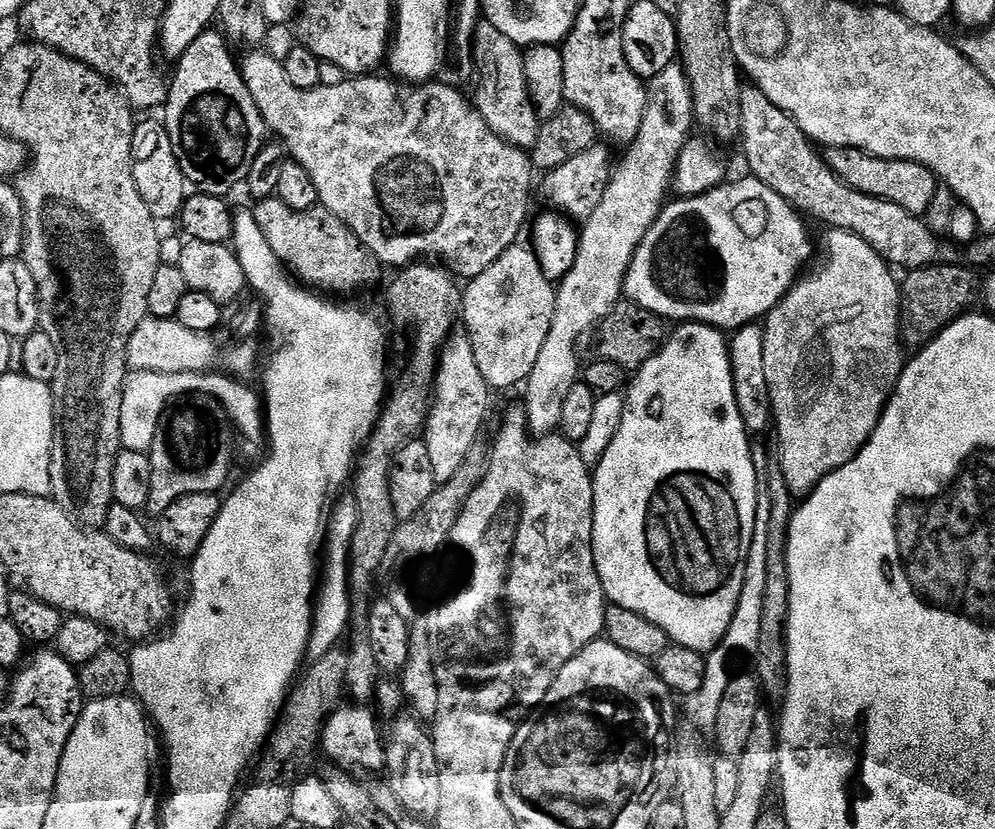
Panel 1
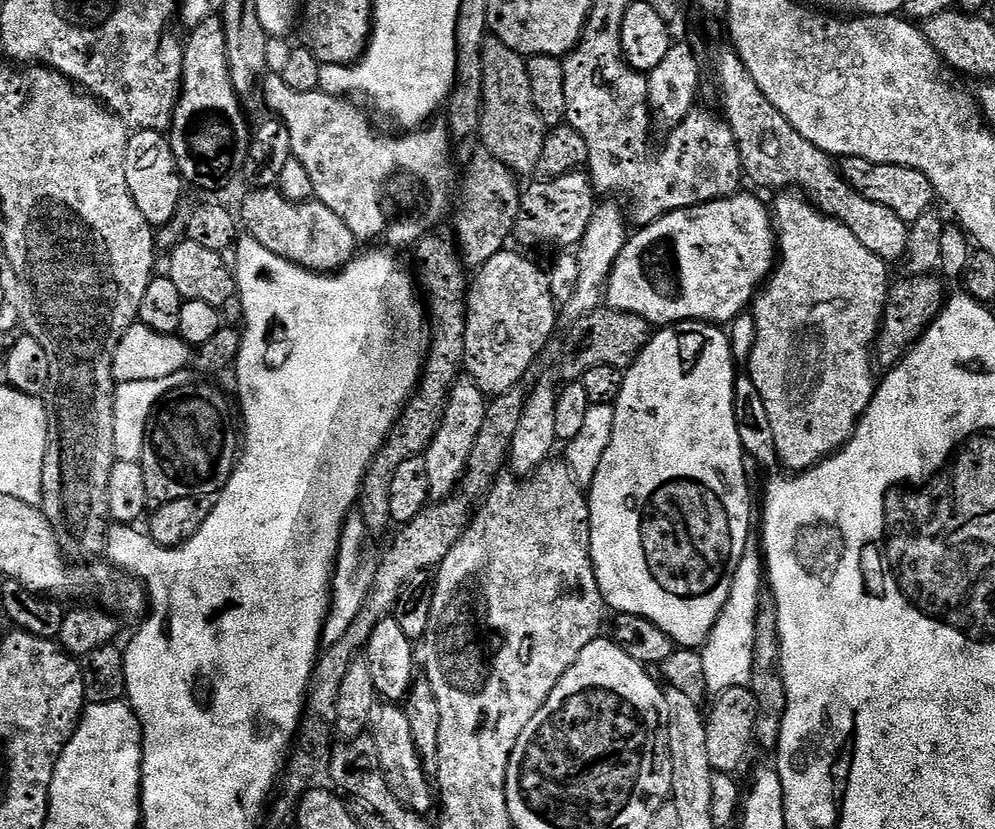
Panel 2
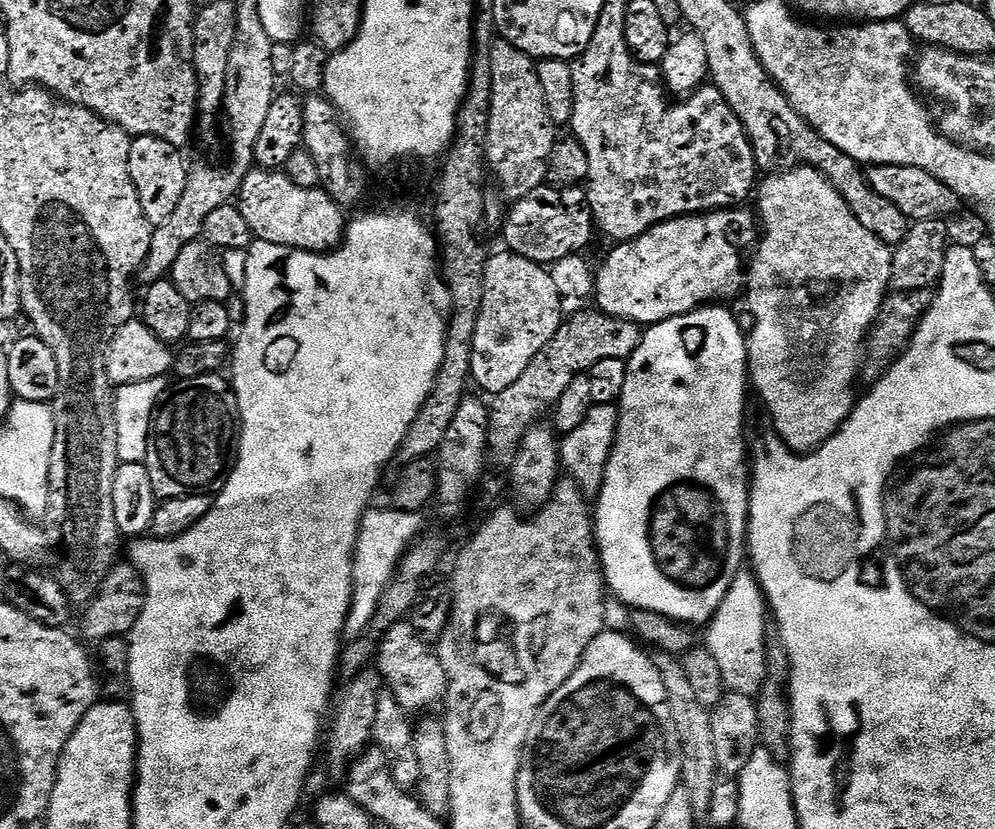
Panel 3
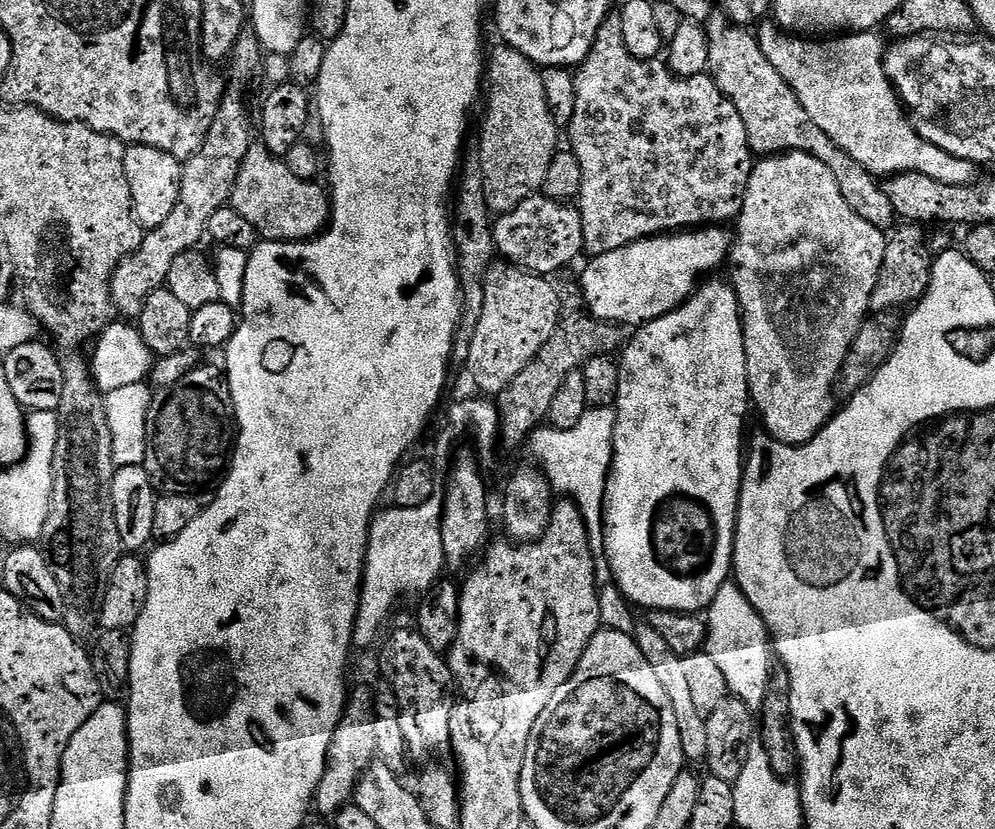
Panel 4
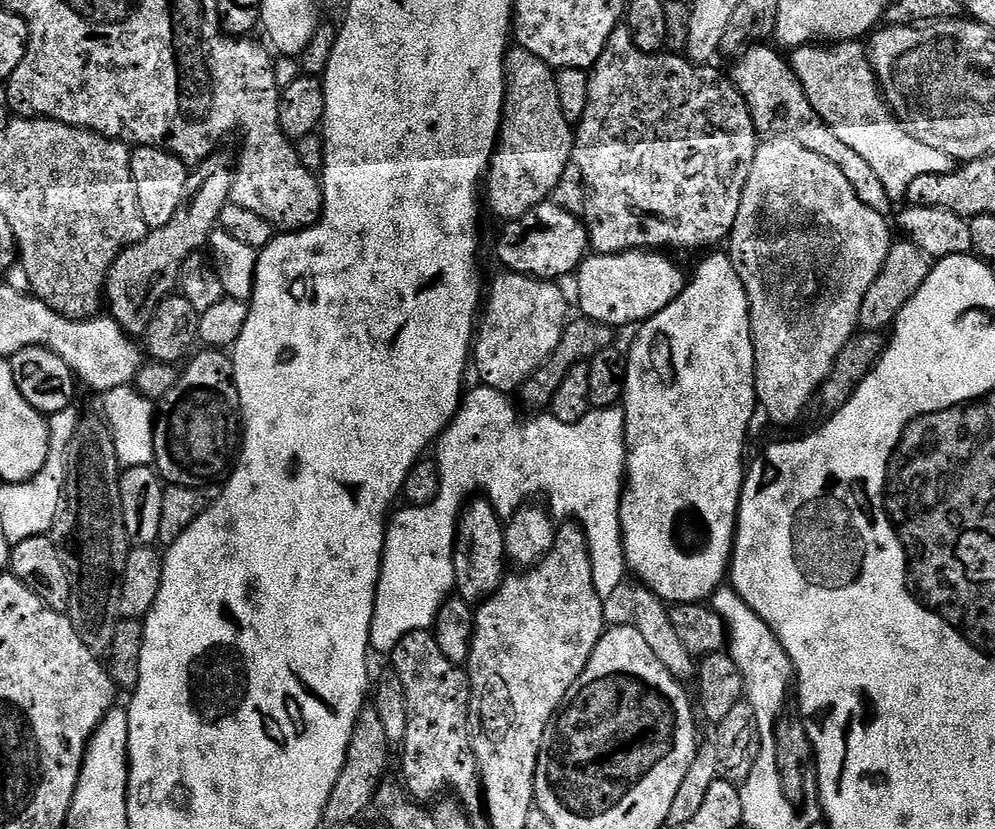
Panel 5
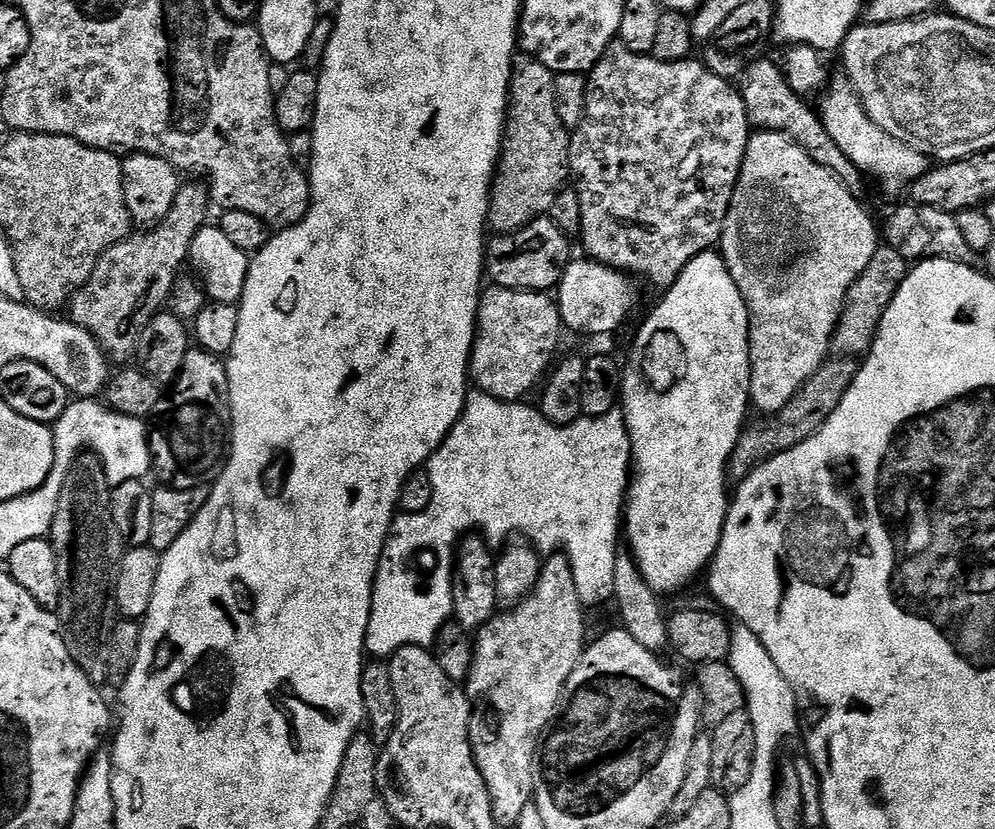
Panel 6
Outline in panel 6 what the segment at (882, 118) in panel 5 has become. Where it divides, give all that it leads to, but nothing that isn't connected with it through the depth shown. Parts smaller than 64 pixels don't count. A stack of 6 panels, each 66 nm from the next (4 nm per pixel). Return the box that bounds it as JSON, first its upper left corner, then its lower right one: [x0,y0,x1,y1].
[818,79,930,192]

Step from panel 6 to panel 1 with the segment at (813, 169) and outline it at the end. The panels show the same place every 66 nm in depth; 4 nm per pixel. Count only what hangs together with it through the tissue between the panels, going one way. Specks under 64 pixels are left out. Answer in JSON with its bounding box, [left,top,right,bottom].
[762,228,906,498]

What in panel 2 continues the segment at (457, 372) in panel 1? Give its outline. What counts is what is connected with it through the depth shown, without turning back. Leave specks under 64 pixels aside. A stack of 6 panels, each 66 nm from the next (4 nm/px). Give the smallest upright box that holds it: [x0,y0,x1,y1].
[426,378,489,501]

